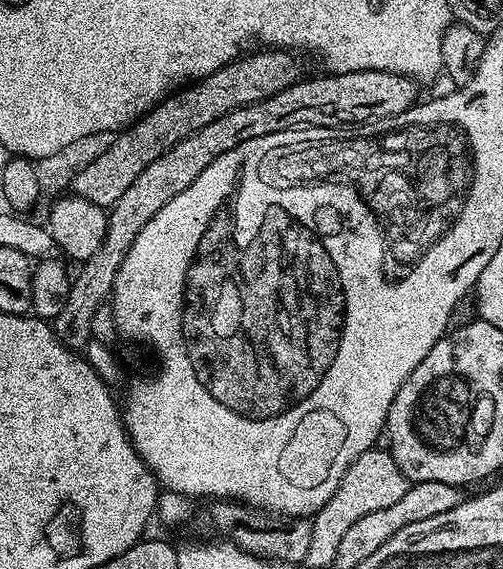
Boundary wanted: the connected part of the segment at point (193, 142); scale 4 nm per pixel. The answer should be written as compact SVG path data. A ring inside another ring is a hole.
M359 70L358 72L338 72L324 75L313 76L310 80L302 78L296 84L279 90L279 94L271 94L271 98L263 98L263 102L251 102L247 106L223 114L223 118L215 118L215 122L203 126L203 130L195 130L195 134L183 138L183 142L171 146L171 150L167 150L162 156L155 158L155 162L151 162L151 166L147 166L147 170L143 170L143 174L139 174L139 178L135 178L135 182L131 182L131 186L127 186L123 198L119 198L119 202L115 202L112 208L108 209L109 221L107 222L107 234L103 238L103 246L99 246L99 250L80 265L81 273L72 277L66 305L51 321L51 327L59 338L59 342L63 342L68 348L74 350L81 350L85 343L90 343L96 310L112 297L115 274L119 270L119 266L123 266L123 258L127 258L127 250L131 250L131 242L135 242L135 238L139 238L139 230L143 230L143 226L147 226L147 222L151 222L151 218L155 218L155 214L159 214L159 210L163 206L167 206L167 202L171 202L171 198L175 198L175 194L183 194L183 190L187 190L187 186L191 186L191 182L195 182L195 178L199 178L199 174L203 174L203 170L207 170L207 166L211 166L211 162L215 162L215 158L219 158L219 154L227 154L227 150L235 150L235 146L239 146L251 138L263 138L267 134L279 134L283 130L368 126L374 120L385 120L388 116L403 114L419 100L419 96L417 96L419 84L412 76L400 76L394 72L384 72L383 70Z

